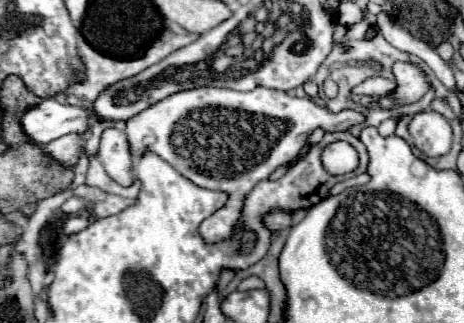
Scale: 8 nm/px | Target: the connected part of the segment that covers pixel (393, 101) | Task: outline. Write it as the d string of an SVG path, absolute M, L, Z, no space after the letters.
M395 62L393 78L397 86L391 94L385 94L375 102L379 108L393 110L405 104L419 102L431 90L427 74L413 62Z

